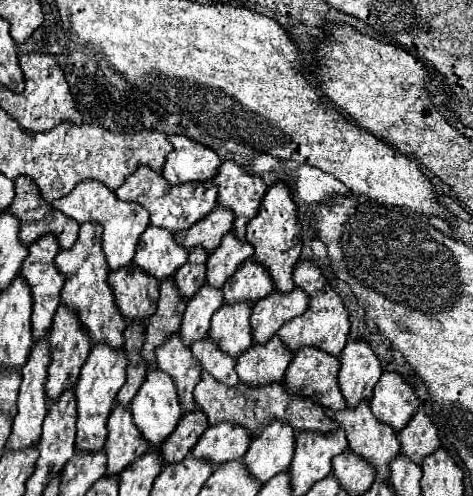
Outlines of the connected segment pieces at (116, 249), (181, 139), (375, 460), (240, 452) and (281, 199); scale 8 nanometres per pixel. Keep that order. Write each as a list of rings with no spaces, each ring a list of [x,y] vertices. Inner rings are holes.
[[[86,179],[84,183],[74,187],[66,197],[56,199],[52,203],[52,207],[62,211],[64,215],[76,219],[78,223],[96,221],[104,227],[102,249],[106,253],[110,269],[124,267],[132,261],[134,251],[136,251],[136,243],[138,243],[140,235],[146,231],[146,227],[150,223],[150,213],[144,207],[138,207],[138,203],[126,203],[126,201],[118,199],[112,189],[106,189],[106,185],[98,183],[96,179]]]
[[[168,135],[168,141],[174,145],[174,149],[166,157],[162,175],[170,185],[186,181],[208,181],[216,175],[222,159],[214,149],[184,135]]]
[[[362,401],[358,403],[354,409],[342,409],[338,413],[334,413],[334,419],[346,429],[346,437],[348,437],[348,445],[354,453],[358,453],[360,457],[364,457],[366,461],[370,461],[374,467],[376,467],[376,479],[388,479],[390,475],[390,469],[388,469],[388,463],[398,455],[400,451],[400,443],[396,439],[396,431],[382,423],[380,419],[374,417],[374,413],[370,411],[370,403],[368,401]]]
[[[218,423],[202,433],[196,447],[192,449],[192,455],[206,459],[218,467],[226,461],[244,457],[250,441],[250,435],[246,435],[242,427],[232,427],[232,423]]]
[[[278,181],[268,189],[258,215],[250,219],[246,231],[246,239],[254,245],[254,259],[268,269],[278,291],[290,291],[294,287],[292,271],[302,251],[302,223],[298,219],[296,209],[298,205],[292,197],[292,189],[284,181]]]

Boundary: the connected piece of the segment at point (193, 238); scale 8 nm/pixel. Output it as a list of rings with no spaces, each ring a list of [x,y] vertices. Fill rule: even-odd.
[[[214,207],[206,219],[200,219],[194,223],[194,227],[188,227],[186,231],[176,233],[176,241],[182,243],[186,249],[192,249],[196,245],[202,245],[206,251],[214,251],[226,231],[232,229],[234,213],[228,207]]]

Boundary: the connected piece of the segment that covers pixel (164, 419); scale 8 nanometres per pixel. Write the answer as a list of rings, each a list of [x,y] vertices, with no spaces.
[[[158,367],[148,371],[146,381],[142,383],[142,387],[138,389],[138,393],[134,395],[134,399],[130,403],[130,409],[132,409],[136,427],[152,445],[160,445],[160,441],[164,441],[174,431],[176,423],[182,417],[182,407],[178,403],[178,393],[176,393],[174,381],[164,371],[158,371]]]

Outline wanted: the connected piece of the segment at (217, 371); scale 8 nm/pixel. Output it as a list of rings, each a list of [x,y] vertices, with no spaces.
[[[206,335],[206,339],[200,339],[198,343],[190,345],[194,357],[202,363],[202,369],[208,371],[216,381],[226,385],[236,385],[240,379],[236,375],[236,359],[220,351],[220,347]]]

